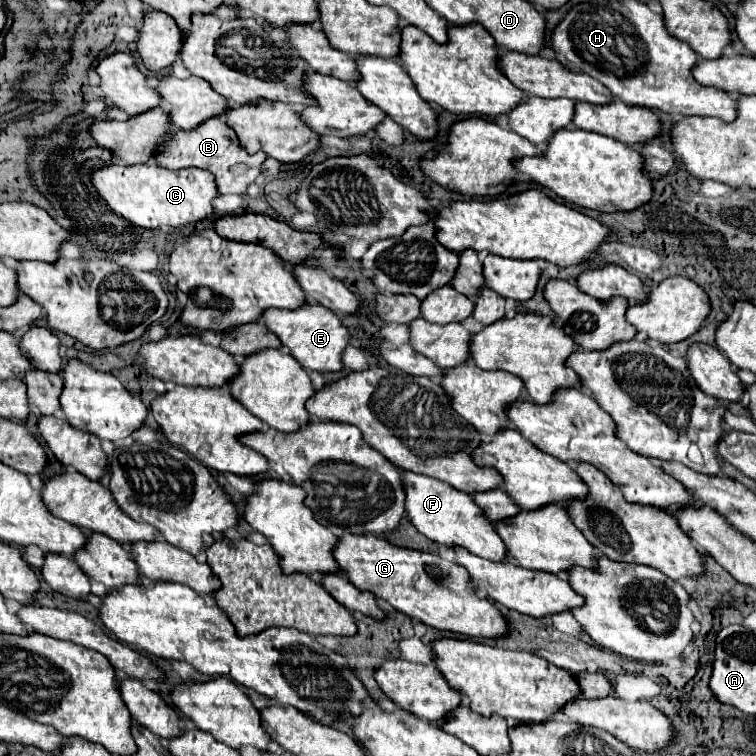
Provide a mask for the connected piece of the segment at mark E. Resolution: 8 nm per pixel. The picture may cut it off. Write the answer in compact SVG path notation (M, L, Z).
M302 306L298 310L266 310L262 314L264 326L274 332L282 346L292 350L292 356L308 370L316 372L340 372L342 352L350 344L350 332L340 324L340 318L324 306Z

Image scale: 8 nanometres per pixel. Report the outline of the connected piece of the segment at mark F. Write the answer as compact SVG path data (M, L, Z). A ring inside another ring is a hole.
M402 470L404 486L406 486L406 512L410 522L422 532L426 538L446 546L446 548L466 548L468 552L492 560L492 562L504 562L508 556L506 544L498 536L496 528L492 526L486 516L482 516L482 510L474 504L474 498L466 492L458 492L456 488L450 488L450 484L434 480L430 476L414 474Z

